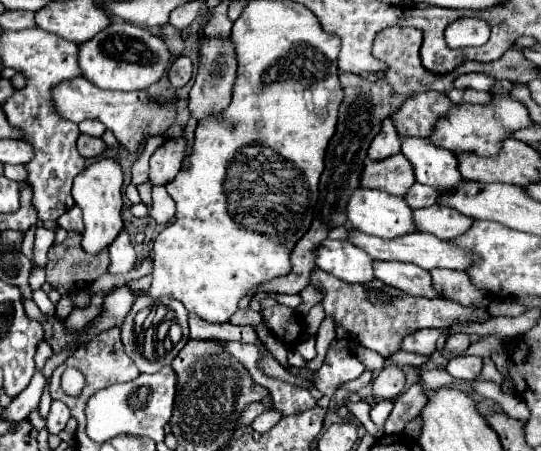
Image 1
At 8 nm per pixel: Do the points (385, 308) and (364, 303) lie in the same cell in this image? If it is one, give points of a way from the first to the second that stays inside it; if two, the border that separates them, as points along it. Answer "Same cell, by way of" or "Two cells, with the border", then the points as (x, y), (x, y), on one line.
Same cell, by way of (377, 311)

